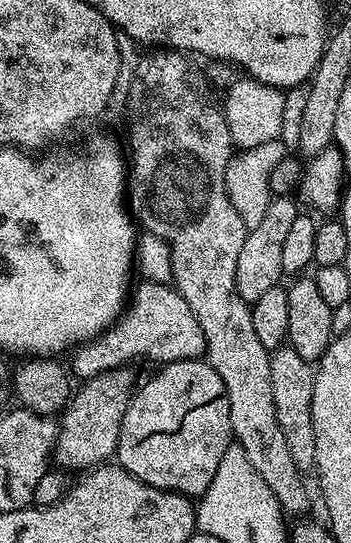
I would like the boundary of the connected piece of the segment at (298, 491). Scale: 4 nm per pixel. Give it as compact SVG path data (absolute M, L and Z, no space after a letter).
M155 49L140 61L135 67L135 76L131 79L131 92L127 95L127 107L131 110L131 124L127 127L127 143L126 150L129 152L129 170L127 173L127 189L125 198L129 204L129 210L136 220L141 224L147 232L158 238L163 239L167 243L170 251L170 269L173 286L179 292L179 296L185 301L185 305L189 305L189 309L193 309L193 313L197 317L197 321L201 325L201 333L205 333L205 345L207 346L206 362L217 373L217 377L221 377L221 381L227 390L229 397L229 421L231 422L231 434L234 442L241 449L245 449L245 457L249 457L249 465L253 465L253 469L257 469L257 473L261 473L265 485L269 485L269 489L273 489L273 497L277 497L280 507L288 516L299 515L295 517L303 517L310 505L311 499L307 496L307 487L303 484L305 479L304 472L297 469L297 464L293 461L293 457L289 454L289 445L285 442L285 433L281 433L281 425L277 421L277 405L273 405L273 381L269 377L269 369L271 368L271 357L265 349L265 345L261 345L261 340L257 338L257 333L253 330L253 317L251 316L251 308L249 304L239 296L239 290L235 288L235 278L237 277L237 257L241 257L241 245L245 245L245 237L248 229L243 223L237 209L234 208L233 201L227 196L225 185L226 166L233 154L233 144L230 137L229 125L227 124L224 112L217 106L213 100L207 96L207 87L203 84L203 79L197 72L191 68L191 63L186 54L180 53L174 49Z

